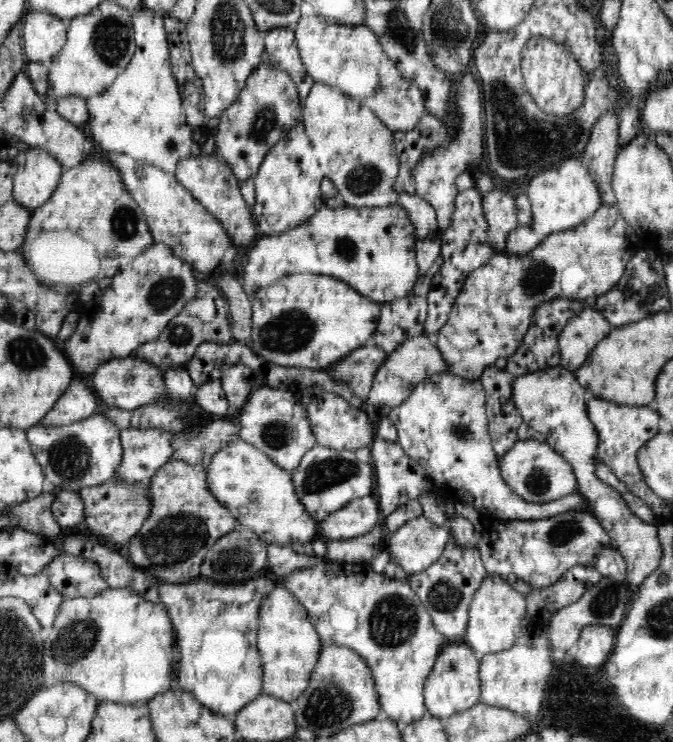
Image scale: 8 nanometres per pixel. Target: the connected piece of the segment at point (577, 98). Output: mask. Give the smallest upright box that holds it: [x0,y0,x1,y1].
[519,37,583,116]

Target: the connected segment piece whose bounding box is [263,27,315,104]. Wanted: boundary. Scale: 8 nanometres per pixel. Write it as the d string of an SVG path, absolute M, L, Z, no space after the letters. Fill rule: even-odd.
M288 27L272 28L263 39L265 50L269 52L279 68L285 70L294 81L300 101L304 104L315 80L303 65L295 43L295 31Z

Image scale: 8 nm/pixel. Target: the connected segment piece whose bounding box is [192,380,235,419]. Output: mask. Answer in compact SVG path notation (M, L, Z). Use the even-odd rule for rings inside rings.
M216 380L207 384L202 384L202 387L194 389L194 401L202 408L214 416L214 418L233 418L235 413L230 408L230 403L224 395L221 382Z

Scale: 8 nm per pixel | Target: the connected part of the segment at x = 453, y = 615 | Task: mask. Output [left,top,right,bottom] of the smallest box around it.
[403,541,487,643]

